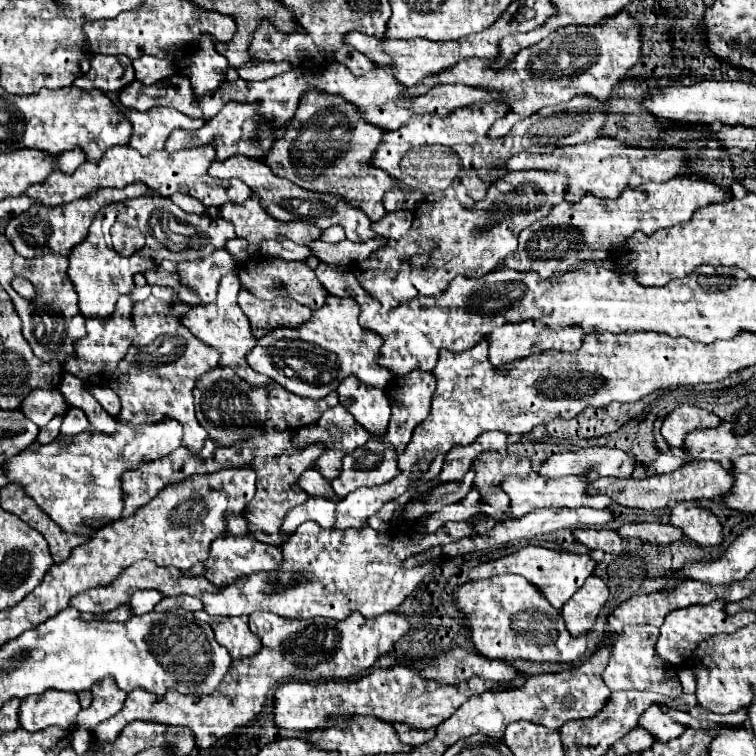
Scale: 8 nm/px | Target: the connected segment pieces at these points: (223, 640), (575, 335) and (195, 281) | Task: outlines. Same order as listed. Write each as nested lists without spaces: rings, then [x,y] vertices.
[[[226,617],[226,619],[214,619],[212,623],[216,641],[224,645],[232,659],[242,659],[256,655],[262,647],[260,637],[250,633],[248,629],[248,617]]]
[[[526,320],[518,323],[506,323],[504,327],[494,329],[488,335],[490,341],[490,357],[492,357],[492,365],[500,367],[508,361],[514,359],[522,359],[528,357],[532,353],[542,353],[544,349],[558,349],[558,351],[576,351],[582,343],[584,331],[580,331],[580,327],[564,327],[560,331],[552,331],[550,327],[540,329],[532,320]]]
[[[226,249],[214,251],[212,255],[192,263],[178,263],[180,283],[184,283],[184,287],[188,287],[200,299],[200,305],[208,305],[216,299],[220,279],[232,269],[234,259]]]

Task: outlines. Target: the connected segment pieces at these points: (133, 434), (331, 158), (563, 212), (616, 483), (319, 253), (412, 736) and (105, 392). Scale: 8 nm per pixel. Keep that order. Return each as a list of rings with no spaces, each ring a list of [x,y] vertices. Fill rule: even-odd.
[[[116,419],[118,431],[114,435],[84,431],[66,441],[52,441],[48,445],[28,447],[20,455],[4,461],[8,481],[20,483],[38,507],[66,533],[92,537],[96,529],[86,519],[120,519],[124,511],[122,475],[144,463],[156,461],[172,453],[182,443],[182,427],[176,419],[162,419],[160,423],[142,423],[130,427]]]
[[[306,91],[304,99],[300,99],[294,119],[284,129],[282,139],[272,145],[264,161],[270,165],[274,175],[290,179],[292,183],[310,191],[328,191],[332,195],[340,195],[354,207],[360,207],[370,221],[378,221],[384,217],[384,193],[400,185],[400,181],[390,177],[386,171],[370,165],[372,153],[380,145],[382,135],[384,131],[364,123],[364,119],[360,119],[360,111],[356,111],[352,103],[344,103],[340,95]],[[350,131],[356,131],[356,135]]]
[[[676,177],[666,183],[642,183],[640,187],[628,187],[628,191],[622,191],[622,195],[618,195],[616,199],[596,199],[596,195],[584,195],[584,199],[580,199],[580,203],[562,201],[560,205],[556,205],[550,211],[548,217],[532,223],[532,227],[526,227],[520,233],[518,251],[504,259],[504,267],[514,269],[514,271],[536,271],[536,273],[540,273],[540,277],[556,275],[560,271],[570,271],[572,267],[576,267],[582,261],[606,259],[610,253],[618,251],[634,231],[644,231],[646,235],[650,235],[658,229],[686,223],[696,209],[710,205],[710,203],[722,203],[728,197],[734,197],[730,187],[718,187],[716,183],[712,183],[708,179]],[[568,219],[576,219],[576,227],[568,225]]]
[[[688,461],[680,469],[664,475],[652,475],[646,479],[616,479],[616,477],[604,477],[596,479],[588,485],[588,493],[600,493],[612,497],[618,505],[624,507],[636,507],[644,511],[654,511],[654,509],[664,509],[672,503],[680,501],[698,501],[698,499],[716,499],[722,497],[724,493],[732,491],[734,475],[732,469],[724,467],[722,463],[712,463],[712,461]]]
[[[380,237],[374,241],[366,241],[366,243],[352,243],[352,241],[340,241],[336,245],[332,243],[324,243],[322,239],[312,241],[308,247],[312,249],[312,253],[324,261],[324,263],[332,263],[332,265],[352,265],[358,261],[364,261],[374,249],[387,245],[389,239]]]
[[[394,725],[398,737],[402,743],[408,743],[408,745],[422,745],[426,741],[430,741],[434,737],[434,731],[416,731],[416,729],[410,729],[408,725]]]
[[[90,387],[90,393],[96,397],[96,401],[110,413],[110,415],[118,415],[120,413],[120,399],[118,395],[110,389],[110,387]]]

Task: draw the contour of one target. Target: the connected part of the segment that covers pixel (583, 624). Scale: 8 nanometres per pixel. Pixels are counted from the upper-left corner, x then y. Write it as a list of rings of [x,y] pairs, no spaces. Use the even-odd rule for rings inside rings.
[[[590,577],[572,599],[562,607],[562,617],[570,635],[588,635],[598,621],[598,613],[608,599],[608,587],[602,579]]]

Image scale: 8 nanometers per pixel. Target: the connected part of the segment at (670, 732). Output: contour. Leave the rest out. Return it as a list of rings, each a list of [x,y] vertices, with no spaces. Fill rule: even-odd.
[[[656,705],[648,707],[644,715],[640,717],[640,727],[644,727],[650,735],[654,735],[658,741],[670,741],[676,735],[682,735],[684,725],[672,721],[664,711],[660,711]]]

